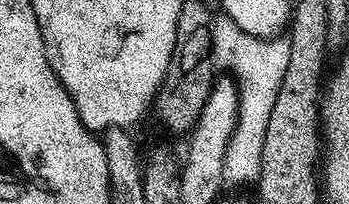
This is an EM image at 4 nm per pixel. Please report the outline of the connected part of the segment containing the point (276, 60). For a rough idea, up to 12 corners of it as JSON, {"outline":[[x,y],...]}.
{"outline":[[231,18],[211,57],[239,90],[223,182],[254,184],[291,40]]}

